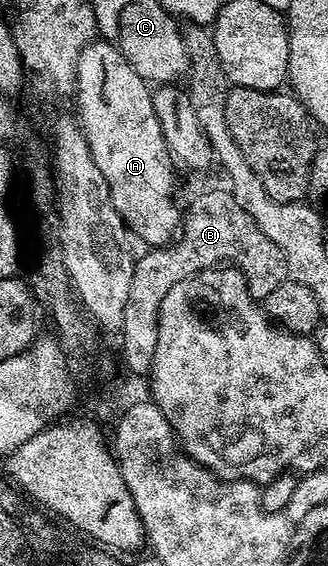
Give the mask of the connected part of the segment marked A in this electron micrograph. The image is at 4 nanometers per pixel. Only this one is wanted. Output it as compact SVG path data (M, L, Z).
M93 40L86 48L82 48L76 61L74 90L77 93L76 110L80 113L78 123L84 132L94 164L109 185L114 208L121 214L126 226L137 233L149 248L168 245L177 237L182 225L182 206L176 203L177 167L172 153L168 151L162 124L154 112L149 83L138 76L130 64L126 64L126 56L122 56L119 46L108 40Z

